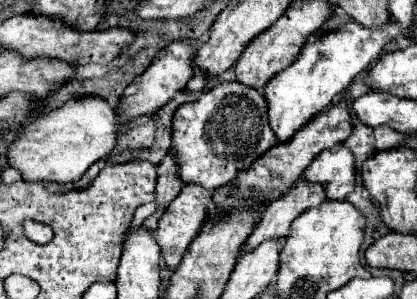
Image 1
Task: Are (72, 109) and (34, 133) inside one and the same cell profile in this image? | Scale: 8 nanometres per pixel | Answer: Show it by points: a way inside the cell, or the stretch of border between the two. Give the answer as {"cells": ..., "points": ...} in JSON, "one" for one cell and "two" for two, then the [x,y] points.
{"cells":"one","points":[[37,134]]}

